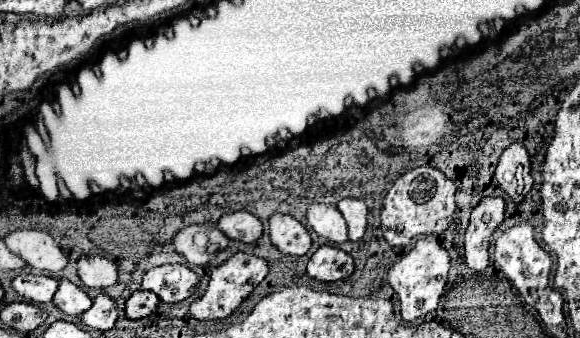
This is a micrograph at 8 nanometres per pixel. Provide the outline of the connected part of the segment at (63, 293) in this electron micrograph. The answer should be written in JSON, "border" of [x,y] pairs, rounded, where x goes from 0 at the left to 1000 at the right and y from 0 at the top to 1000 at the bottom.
{"border":[[[103,828],[103,852],[93,876],[93,899],[124,935],[138,935],[145,929],[155,905],[159,905],[159,882],[134,846],[128,846],[117,828]]]}

